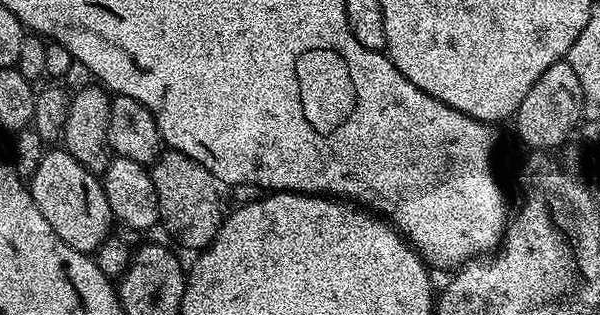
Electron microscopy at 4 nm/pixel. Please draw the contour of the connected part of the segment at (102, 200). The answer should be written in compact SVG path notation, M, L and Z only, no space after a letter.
M63 149L45 150L44 156L38 161L38 169L34 169L30 180L30 190L34 205L38 205L38 213L46 217L46 225L58 233L66 245L85 253L95 253L102 245L104 239L109 238L111 227L114 227L110 201L106 201L104 184L93 172L87 171L69 151Z

